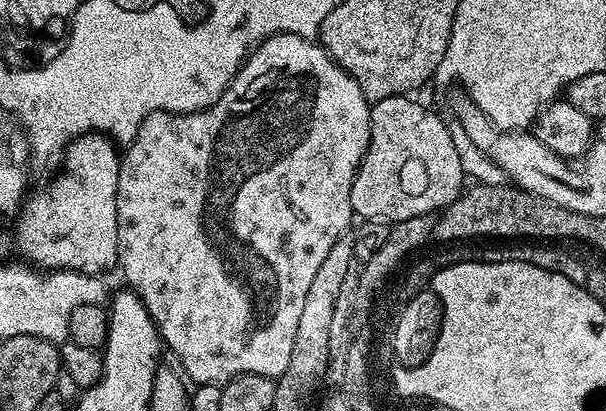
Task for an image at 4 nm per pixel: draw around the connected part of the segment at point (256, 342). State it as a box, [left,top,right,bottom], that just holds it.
[115,35,370,385]

